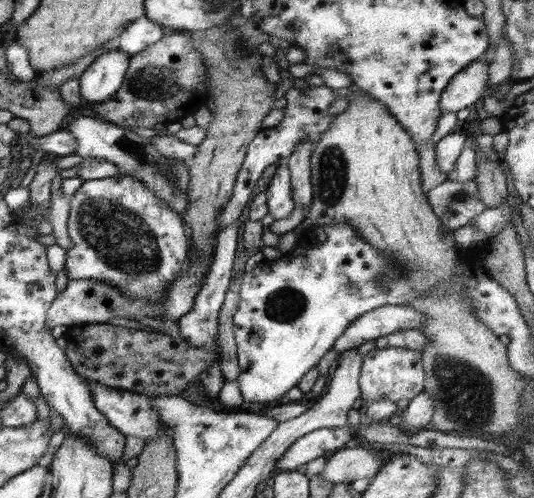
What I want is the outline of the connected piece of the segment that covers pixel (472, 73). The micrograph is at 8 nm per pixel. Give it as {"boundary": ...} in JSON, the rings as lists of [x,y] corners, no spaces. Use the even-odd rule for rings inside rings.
{"boundary":[[[482,57],[450,80],[440,95],[442,114],[473,108],[479,102],[486,87],[489,89],[487,86],[489,66],[490,62]]]}

